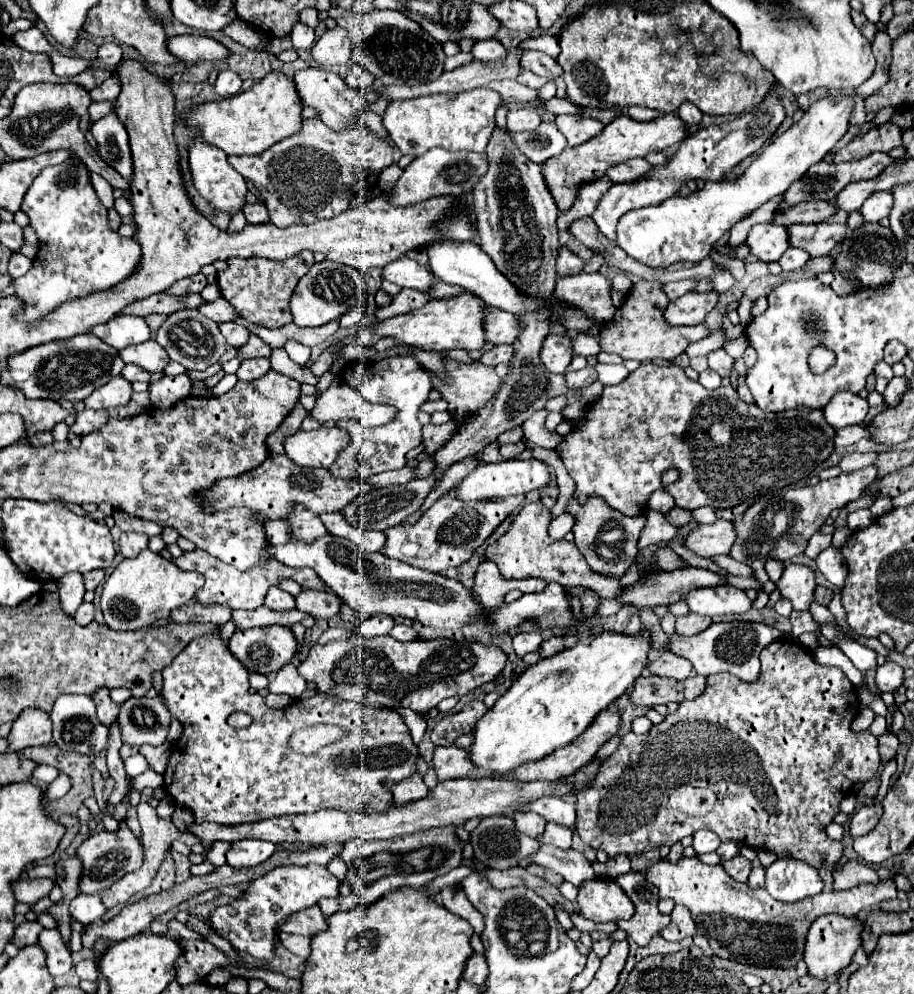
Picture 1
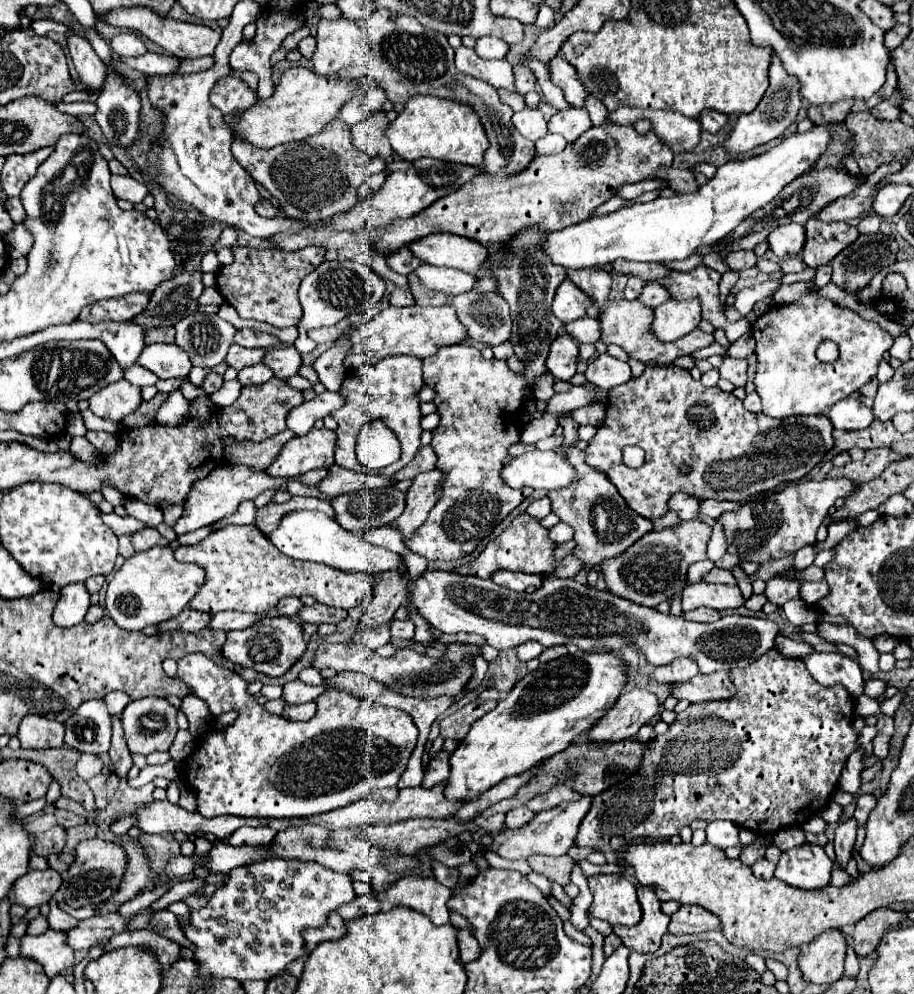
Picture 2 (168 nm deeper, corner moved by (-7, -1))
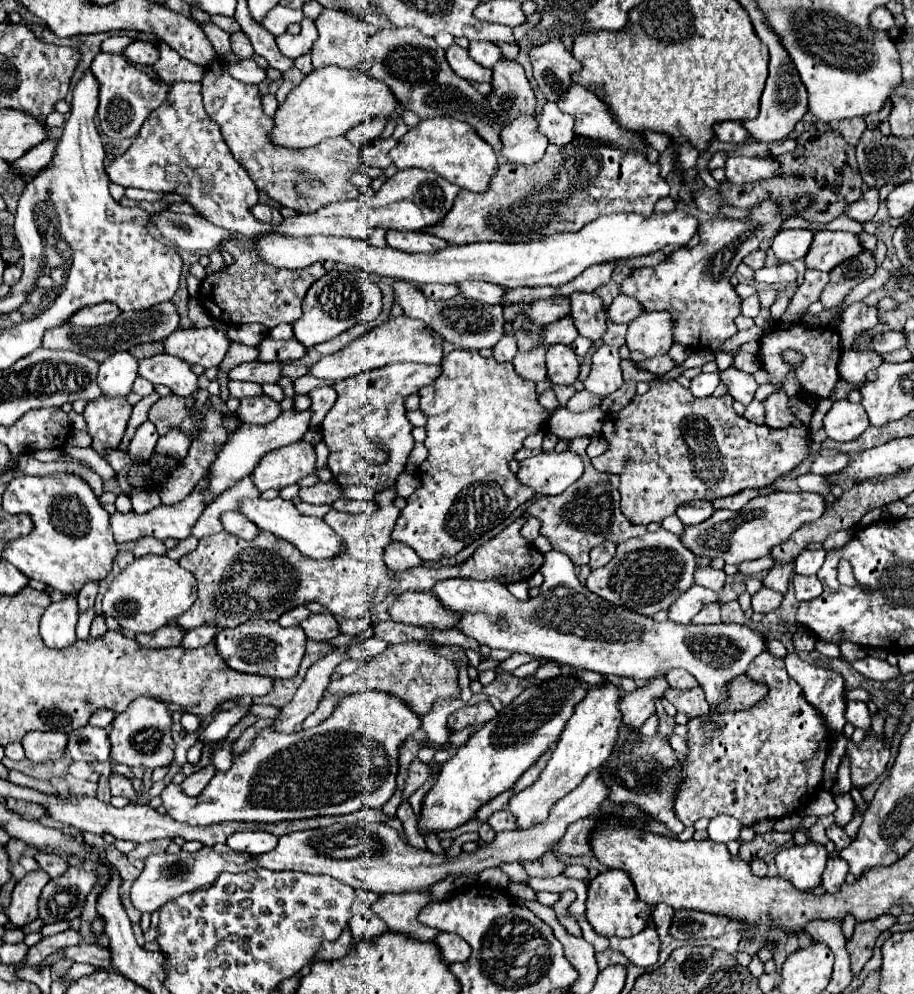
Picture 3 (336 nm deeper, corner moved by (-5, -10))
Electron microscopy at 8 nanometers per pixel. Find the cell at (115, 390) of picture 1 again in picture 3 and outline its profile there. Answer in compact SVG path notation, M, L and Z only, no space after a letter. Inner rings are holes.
M101 396L87 404L83 416L87 422L87 432L93 440L91 448L99 456L105 456L107 450L119 446L131 418L131 408L133 406L125 398L105 400Z

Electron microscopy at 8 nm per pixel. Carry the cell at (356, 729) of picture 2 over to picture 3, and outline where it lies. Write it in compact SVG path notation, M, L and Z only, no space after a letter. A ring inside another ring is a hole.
M359 692L345 696L333 714L315 728L297 730L291 734L273 732L263 728L253 746L241 756L233 758L229 772L217 772L213 780L203 788L199 796L187 796L181 790L181 784L167 784L161 792L163 806L167 814L179 822L193 826L211 826L229 820L243 822L281 822L313 816L335 816L351 814L361 806L381 808L395 792L397 776L397 750L401 742L411 736L421 726L421 718L411 710L405 700L387 694L387 692Z

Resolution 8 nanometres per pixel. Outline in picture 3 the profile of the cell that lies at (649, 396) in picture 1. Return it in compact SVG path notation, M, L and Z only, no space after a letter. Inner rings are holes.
M675 380L673 382L651 382L651 390L645 394L645 396L637 396L625 410L623 414L617 412L617 414L609 414L605 418L605 424L603 424L603 438L609 442L609 448L591 460L591 464L601 470L601 472L613 472L613 474L619 474L621 478L621 484L619 484L619 494L621 494L621 512L633 522L633 524L649 524L649 522L661 522L663 518L675 514L675 510L681 506L681 504L687 504L691 500L715 500L715 498L721 498L721 496L731 496L733 492L741 492L741 488L749 488L749 486L765 486L765 484L773 484L779 476L791 472L801 460L805 460L807 456L807 450L811 446L811 440L809 440L809 434L807 434L807 428L805 426L787 426L787 428L767 428L765 424L753 424L749 422L747 418L743 416L737 416L735 410L733 410L733 398L729 394L721 396L721 398L715 398L715 396L709 396L709 398L695 398L691 396L689 388L683 388L681 384L677 384Z

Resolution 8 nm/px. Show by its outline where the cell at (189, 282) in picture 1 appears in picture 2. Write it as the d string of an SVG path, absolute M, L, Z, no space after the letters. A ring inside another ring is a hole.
M179 271L169 281L163 281L151 295L147 309L137 315L133 321L153 329L153 327L171 327L179 319L197 311L197 299L203 293L205 285L201 281L201 271Z

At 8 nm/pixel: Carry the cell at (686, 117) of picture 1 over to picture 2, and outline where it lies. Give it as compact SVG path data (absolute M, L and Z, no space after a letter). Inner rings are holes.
M703 109L701 115L699 115L699 123L705 131L709 133L717 133L725 123L727 123L727 115L723 113L717 113L713 109Z

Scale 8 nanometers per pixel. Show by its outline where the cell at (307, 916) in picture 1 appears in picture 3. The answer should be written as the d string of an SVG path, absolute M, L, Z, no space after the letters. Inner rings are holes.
M345 928L345 932L341 932L341 936L337 940L323 944L317 958L319 960L339 960L349 952L351 944L353 944L353 934L349 932L349 928Z

